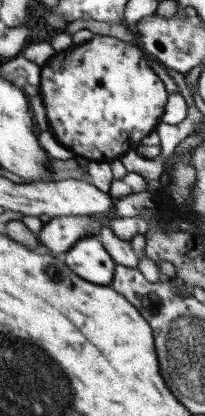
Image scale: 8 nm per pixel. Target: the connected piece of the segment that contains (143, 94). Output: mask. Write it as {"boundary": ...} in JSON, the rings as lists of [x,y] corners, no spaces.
{"boundary":[[[93,35],[93,37],[91,37],[87,43],[83,43],[83,45],[73,45],[73,47],[69,47],[67,51],[53,53],[53,55],[49,57],[49,61],[43,63],[43,67],[41,67],[41,71],[39,71],[39,77],[41,77],[41,81],[39,81],[39,91],[41,91],[39,99],[41,99],[41,103],[43,103],[45,111],[47,111],[47,131],[51,131],[51,135],[59,141],[59,145],[63,145],[67,151],[71,151],[73,157],[87,159],[87,161],[107,161],[107,163],[109,163],[109,161],[115,161],[117,157],[121,157],[121,155],[127,153],[127,151],[137,151],[137,147],[141,145],[141,139],[147,137],[147,135],[151,135],[151,133],[157,129],[157,125],[161,125],[161,115],[163,115],[165,105],[167,105],[167,91],[165,91],[163,81],[147,67],[145,59],[143,59],[143,55],[139,53],[139,49],[135,47],[135,43],[131,45],[131,43],[119,41],[119,39],[115,39],[115,37]]]}

